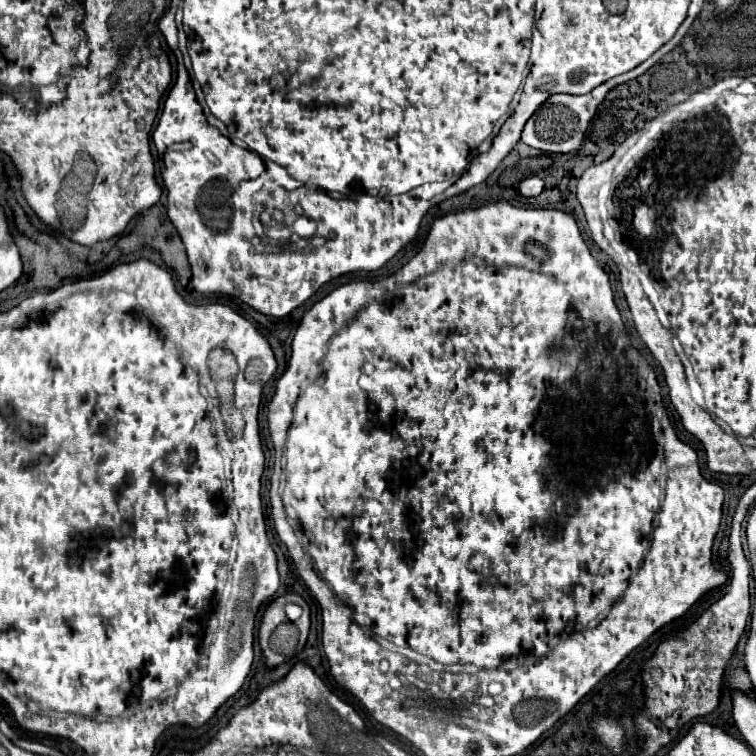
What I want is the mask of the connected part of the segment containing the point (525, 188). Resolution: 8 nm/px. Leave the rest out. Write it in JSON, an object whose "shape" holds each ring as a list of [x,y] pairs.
{"shape":[[[526,177],[518,185],[518,191],[522,197],[536,197],[542,193],[542,189],[544,189],[544,181],[540,177]]]}

